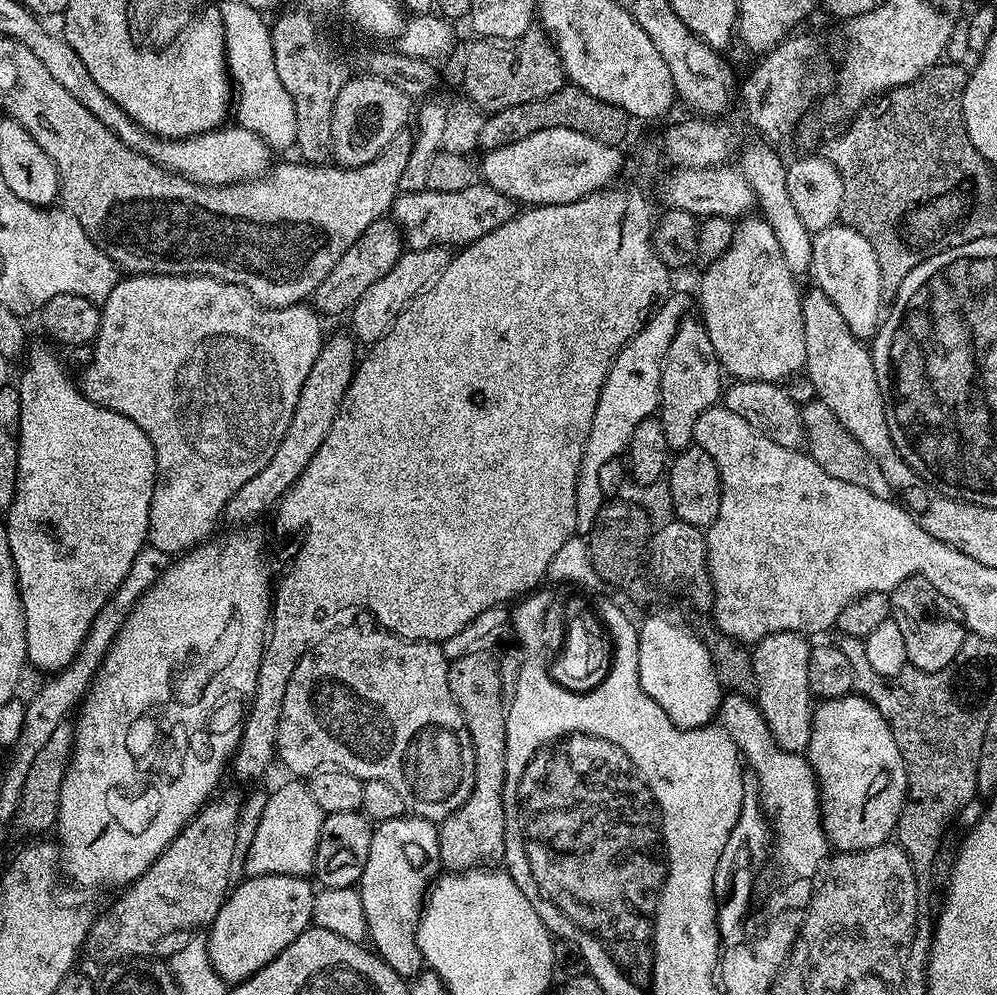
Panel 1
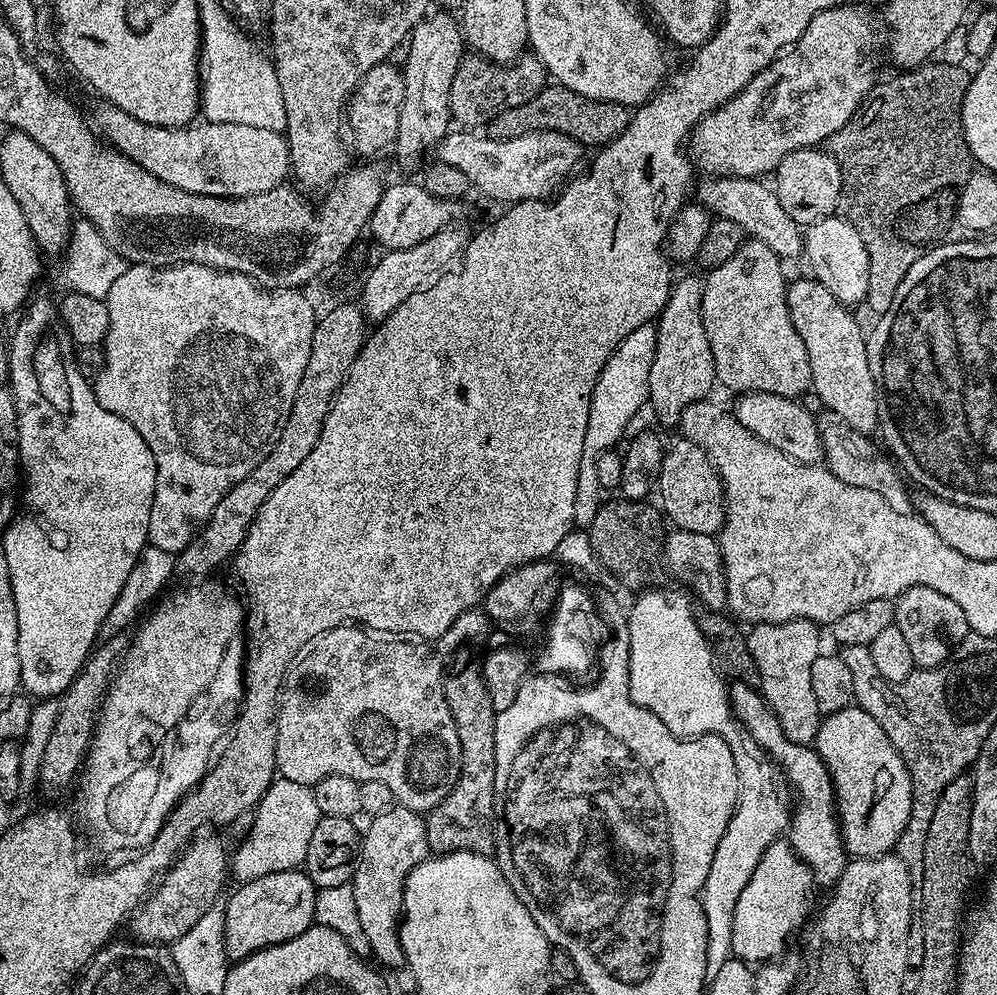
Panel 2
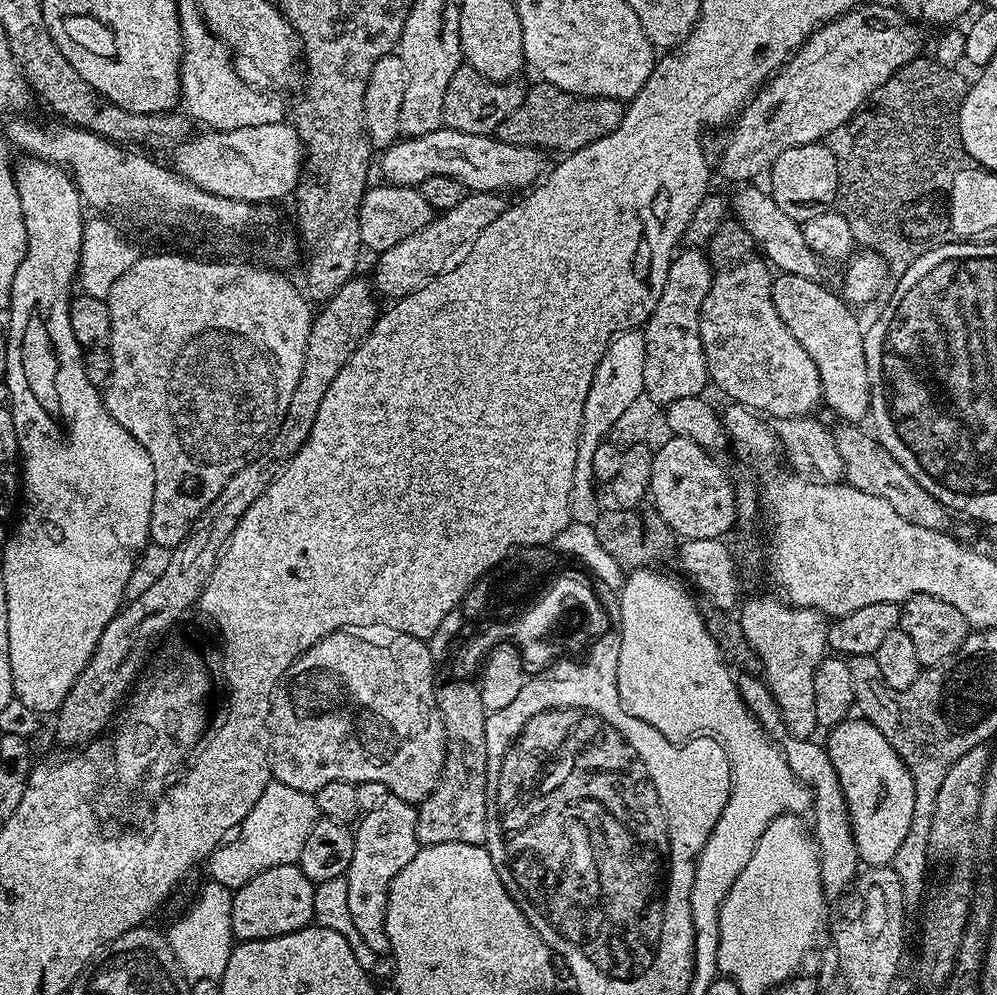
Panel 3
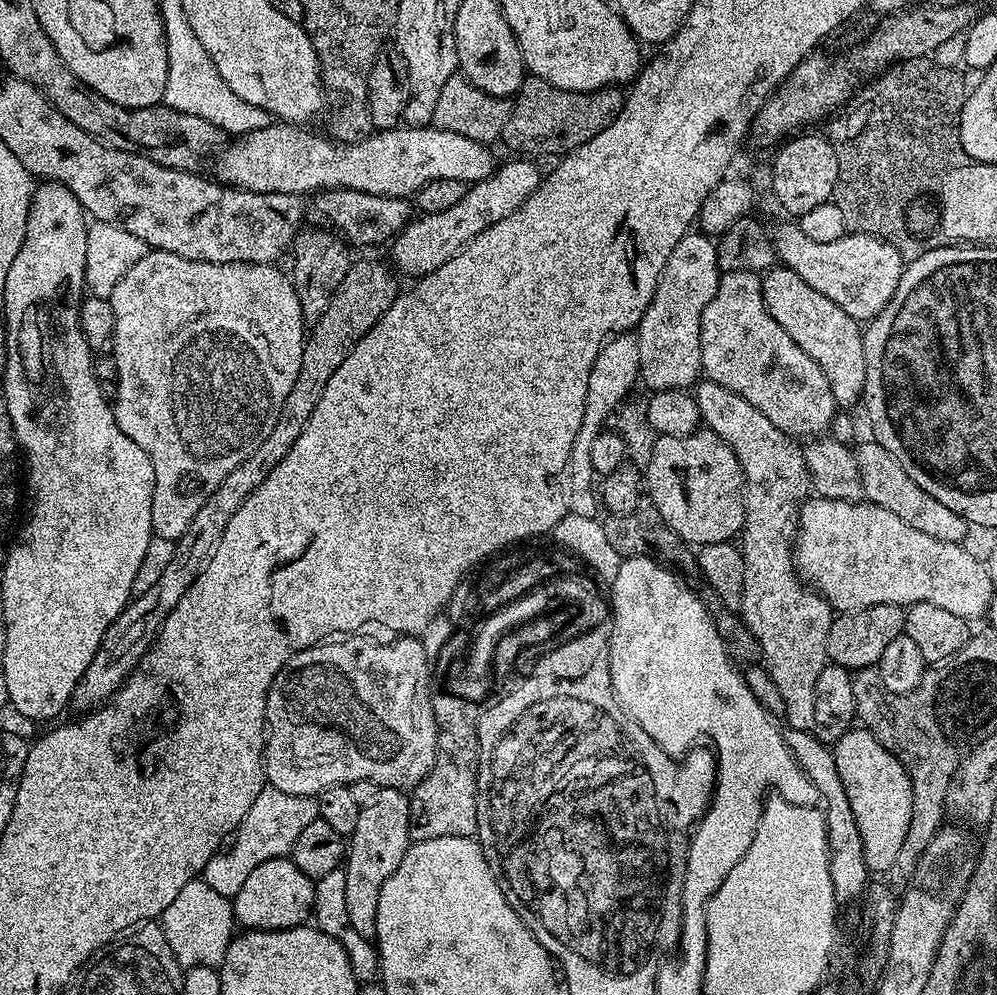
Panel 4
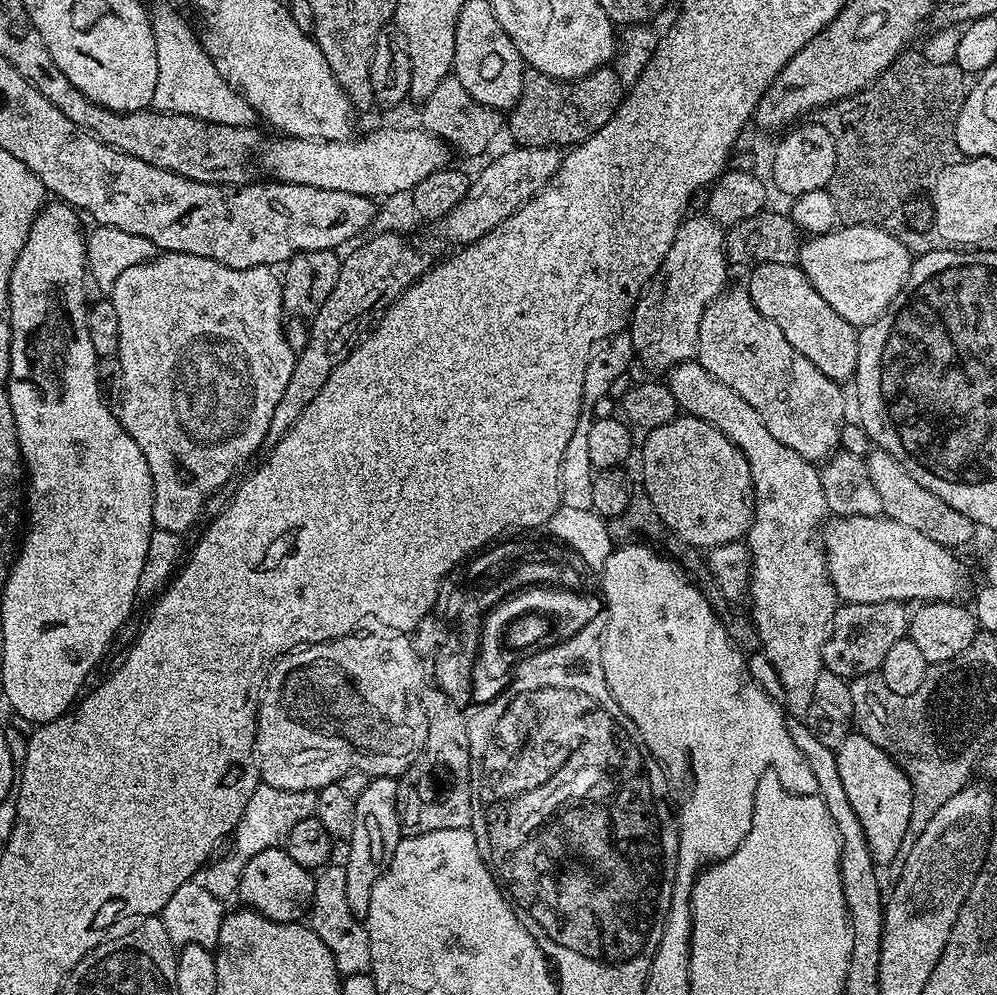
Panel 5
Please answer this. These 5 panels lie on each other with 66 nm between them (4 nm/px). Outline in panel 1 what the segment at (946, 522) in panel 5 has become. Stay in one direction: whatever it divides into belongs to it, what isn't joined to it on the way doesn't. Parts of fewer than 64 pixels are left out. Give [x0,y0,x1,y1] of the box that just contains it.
[800,400,893,499]

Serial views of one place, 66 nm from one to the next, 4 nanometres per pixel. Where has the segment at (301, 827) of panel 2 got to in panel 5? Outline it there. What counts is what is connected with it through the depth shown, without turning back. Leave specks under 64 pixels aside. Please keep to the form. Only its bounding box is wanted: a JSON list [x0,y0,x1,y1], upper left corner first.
[202,782,316,902]

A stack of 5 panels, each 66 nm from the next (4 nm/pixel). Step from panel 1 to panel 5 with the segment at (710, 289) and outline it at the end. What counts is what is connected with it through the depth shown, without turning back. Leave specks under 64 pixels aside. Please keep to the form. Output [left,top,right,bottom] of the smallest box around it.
[695,287,846,462]

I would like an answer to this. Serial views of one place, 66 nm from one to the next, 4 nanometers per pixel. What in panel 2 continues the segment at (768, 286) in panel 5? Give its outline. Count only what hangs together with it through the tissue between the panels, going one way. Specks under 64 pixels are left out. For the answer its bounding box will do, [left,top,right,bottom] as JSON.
[788,278,880,433]

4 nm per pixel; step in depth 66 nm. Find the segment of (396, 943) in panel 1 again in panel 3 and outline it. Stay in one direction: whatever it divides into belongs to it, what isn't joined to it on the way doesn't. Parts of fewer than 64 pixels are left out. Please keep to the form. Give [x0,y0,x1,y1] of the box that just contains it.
[346,794,422,954]

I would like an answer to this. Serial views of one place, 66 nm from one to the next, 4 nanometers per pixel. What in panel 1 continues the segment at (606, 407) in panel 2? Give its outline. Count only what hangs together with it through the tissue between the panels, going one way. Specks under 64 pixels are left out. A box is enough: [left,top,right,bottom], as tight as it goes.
[574,295,688,534]

